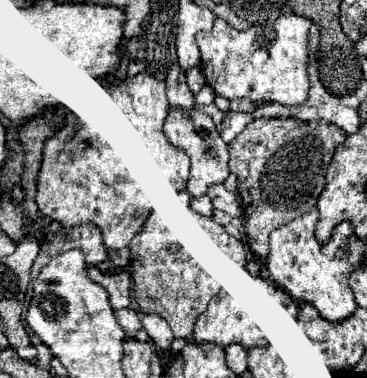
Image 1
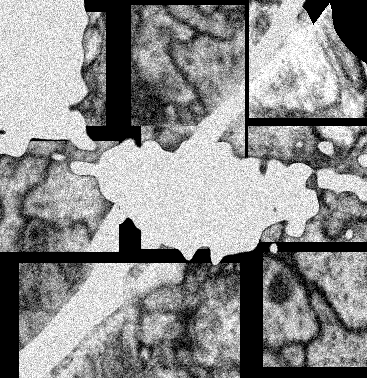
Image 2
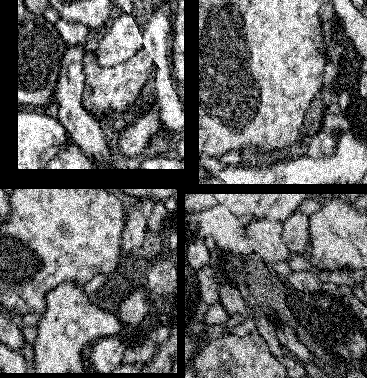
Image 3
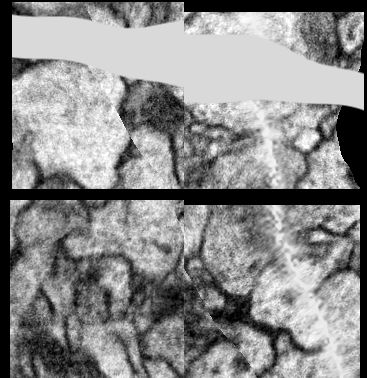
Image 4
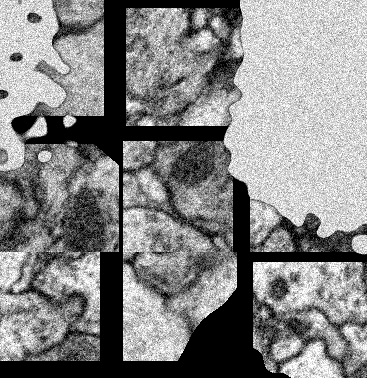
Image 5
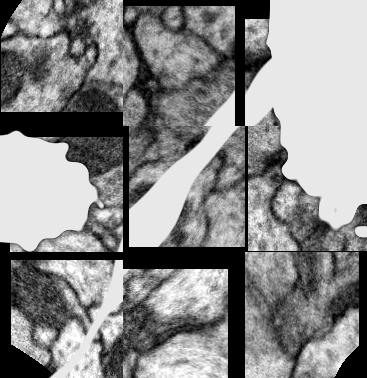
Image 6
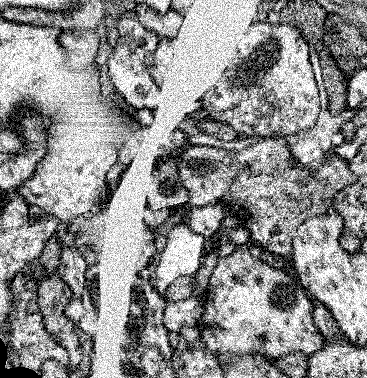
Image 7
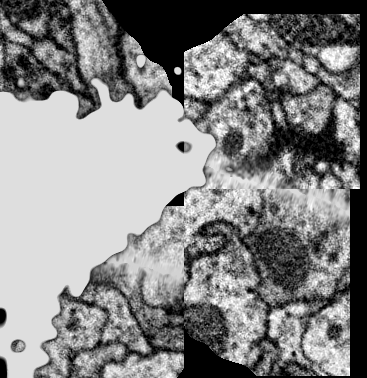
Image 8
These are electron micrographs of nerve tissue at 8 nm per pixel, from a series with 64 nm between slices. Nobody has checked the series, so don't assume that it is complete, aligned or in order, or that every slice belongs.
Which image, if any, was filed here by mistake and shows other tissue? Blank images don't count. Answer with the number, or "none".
3

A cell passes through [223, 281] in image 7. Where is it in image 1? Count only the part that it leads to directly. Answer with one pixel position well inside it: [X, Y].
[227, 320]

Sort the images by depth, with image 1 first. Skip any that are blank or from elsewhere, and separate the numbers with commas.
1, 6, 4, 8, 5, 2, 7

